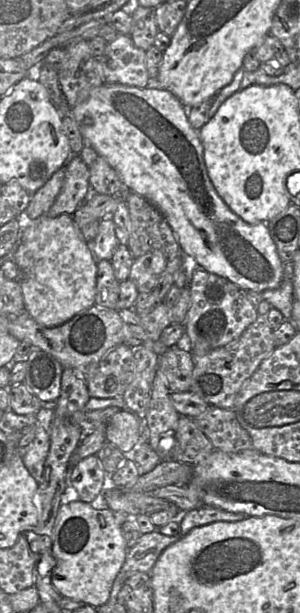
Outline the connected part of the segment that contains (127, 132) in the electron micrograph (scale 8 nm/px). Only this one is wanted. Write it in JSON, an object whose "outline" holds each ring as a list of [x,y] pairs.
{"outline":[[[104,83],[69,112],[84,138],[84,145],[92,147],[107,160],[127,191],[144,197],[163,214],[177,237],[181,251],[192,257],[199,267],[227,278],[246,291],[275,289],[282,282],[284,263],[267,224],[245,222],[219,196],[207,173],[199,133],[189,124],[189,108],[164,88]]]}

